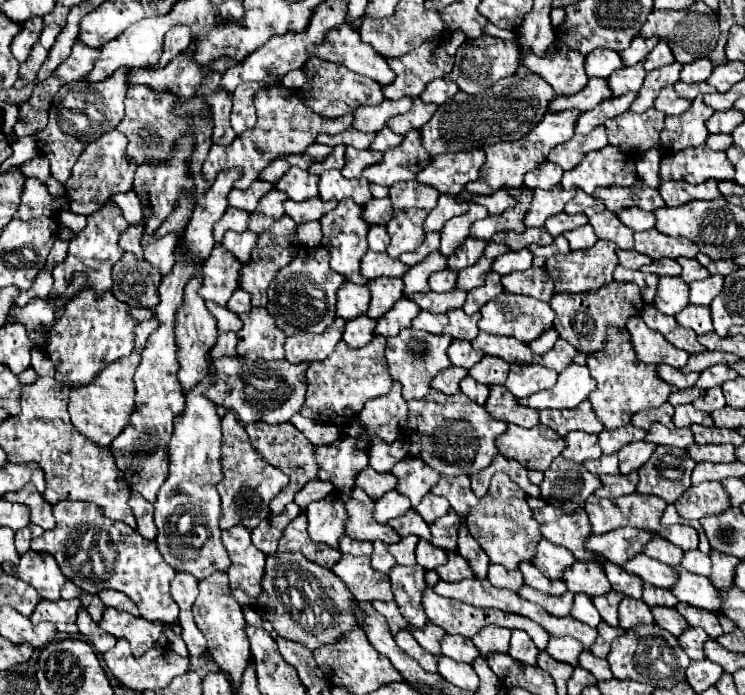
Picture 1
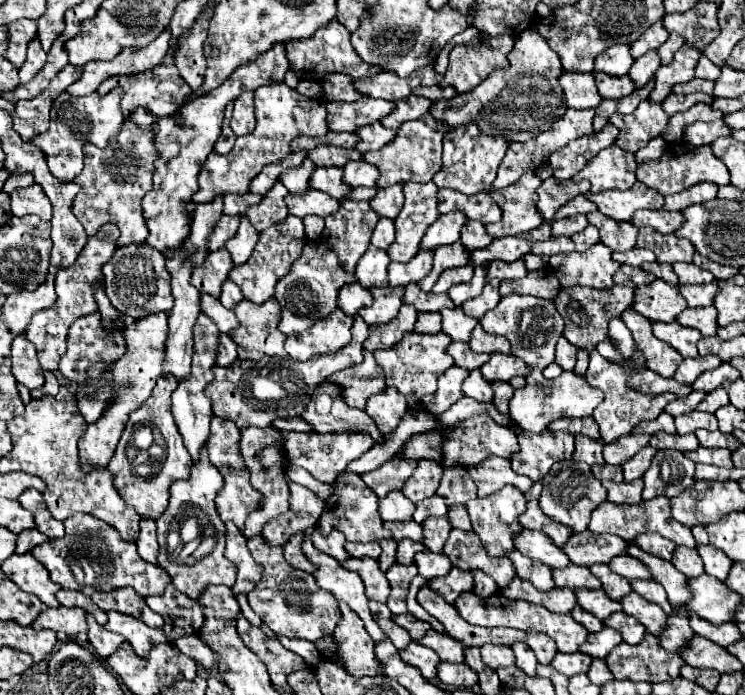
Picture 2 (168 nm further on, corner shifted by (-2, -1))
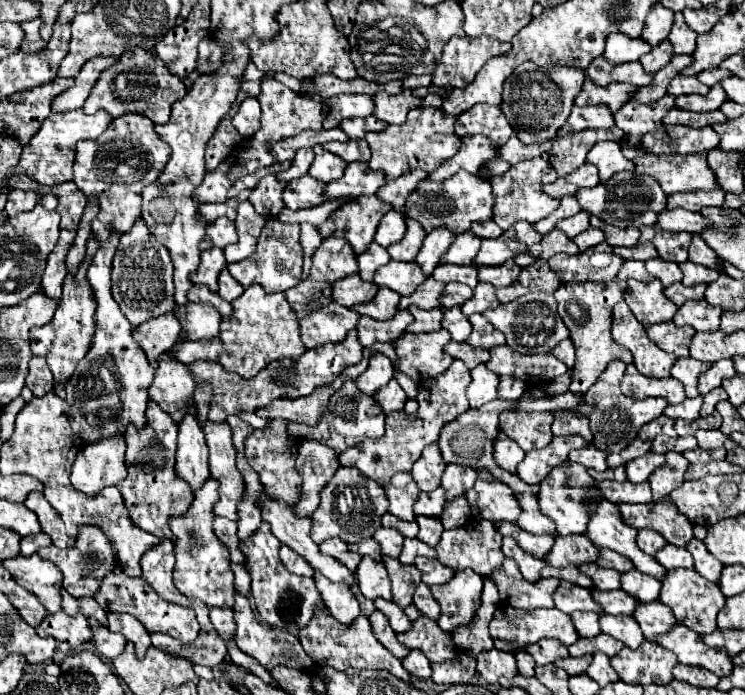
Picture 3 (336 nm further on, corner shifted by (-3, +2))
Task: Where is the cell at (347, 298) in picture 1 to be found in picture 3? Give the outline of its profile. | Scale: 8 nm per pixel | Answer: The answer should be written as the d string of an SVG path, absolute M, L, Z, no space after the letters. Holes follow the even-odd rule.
M358 274L354 276L346 276L342 280L338 280L334 284L334 302L352 308L356 304L366 304L374 298L378 286L374 286L372 282L364 282Z

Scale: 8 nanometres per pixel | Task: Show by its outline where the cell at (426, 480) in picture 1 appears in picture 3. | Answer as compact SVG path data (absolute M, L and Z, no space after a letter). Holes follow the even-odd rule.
M434 442L434 444L426 446L420 460L414 464L412 478L422 492L432 492L440 486L440 476L442 476L444 468L446 468L446 462L442 460L438 444Z

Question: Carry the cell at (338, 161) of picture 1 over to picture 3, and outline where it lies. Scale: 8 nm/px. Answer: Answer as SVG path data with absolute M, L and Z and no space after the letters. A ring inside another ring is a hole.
M348 140L348 142L326 142L322 144L324 150L338 154L346 162L368 162L370 160L370 148L366 140Z

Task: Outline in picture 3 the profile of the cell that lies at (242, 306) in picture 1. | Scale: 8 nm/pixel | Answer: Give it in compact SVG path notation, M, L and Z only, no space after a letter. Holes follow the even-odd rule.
M222 270L222 274L218 276L218 284L220 284L218 294L220 294L220 298L224 298L226 302L234 302L234 300L244 292L244 288L230 276L228 270Z

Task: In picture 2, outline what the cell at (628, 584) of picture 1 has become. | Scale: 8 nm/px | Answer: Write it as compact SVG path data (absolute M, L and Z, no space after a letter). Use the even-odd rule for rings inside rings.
M591 565L589 571L601 581L605 595L609 595L609 599L619 601L621 597L625 597L627 593L631 593L631 585L625 577L613 573L607 565Z

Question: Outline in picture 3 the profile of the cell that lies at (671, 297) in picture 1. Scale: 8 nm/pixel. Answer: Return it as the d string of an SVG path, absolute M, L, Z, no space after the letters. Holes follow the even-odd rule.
M630 280L624 300L644 326L668 322L678 312L678 306L670 302L670 298L666 298L664 286L658 280L652 280L648 284Z

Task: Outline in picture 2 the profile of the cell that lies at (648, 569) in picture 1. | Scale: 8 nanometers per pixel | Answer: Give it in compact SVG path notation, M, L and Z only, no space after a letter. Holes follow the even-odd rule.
M629 555L613 557L609 561L609 569L613 569L613 573L619 573L621 577L625 577L627 581L633 581L633 579L651 579L649 569L641 561L635 561Z

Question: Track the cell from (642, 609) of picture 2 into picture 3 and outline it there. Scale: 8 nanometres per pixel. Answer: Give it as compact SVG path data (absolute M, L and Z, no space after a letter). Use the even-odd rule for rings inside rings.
M622 588L610 592L594 590L594 598L604 608L606 614L634 614L638 608L638 598L630 596Z

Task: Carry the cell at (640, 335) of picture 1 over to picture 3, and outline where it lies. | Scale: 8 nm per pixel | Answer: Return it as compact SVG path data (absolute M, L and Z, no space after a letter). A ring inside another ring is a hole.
M618 302L618 306L614 306L612 338L616 344L630 350L630 354L634 356L634 364L642 374L654 378L670 376L670 368L676 362L674 354L664 352L648 338L646 326L642 326L642 322L634 318L626 302Z

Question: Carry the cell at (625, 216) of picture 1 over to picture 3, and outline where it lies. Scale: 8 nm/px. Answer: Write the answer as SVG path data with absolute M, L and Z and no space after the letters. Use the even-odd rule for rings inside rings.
M662 210L656 218L656 224L664 230L670 232L692 232L696 234L698 230L702 230L702 226L706 226L706 218L702 218L700 214L694 214L690 210Z

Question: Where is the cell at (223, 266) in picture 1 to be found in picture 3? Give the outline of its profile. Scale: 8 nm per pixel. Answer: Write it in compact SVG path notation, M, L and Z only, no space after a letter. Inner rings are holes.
M210 248L210 250L204 250L202 252L202 260L200 260L200 266L194 274L190 274L192 282L194 284L204 284L208 286L212 292L218 290L218 274L226 268L226 258L224 258L224 250L218 250L218 248Z

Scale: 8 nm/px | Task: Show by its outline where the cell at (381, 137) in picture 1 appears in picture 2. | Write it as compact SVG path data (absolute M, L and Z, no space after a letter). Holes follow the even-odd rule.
M375 121L373 125L365 125L365 129L357 129L357 135L359 135L359 143L355 149L365 153L365 151L381 149L383 145L387 145L395 137L395 131L383 127L379 121Z

